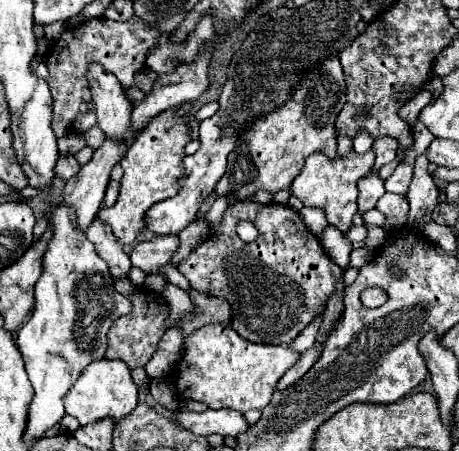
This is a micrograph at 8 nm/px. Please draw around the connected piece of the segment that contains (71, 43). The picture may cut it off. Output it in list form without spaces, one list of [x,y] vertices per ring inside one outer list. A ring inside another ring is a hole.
[[[106,17],[90,19],[86,21],[84,27],[72,27],[62,33],[62,37],[54,43],[46,65],[50,71],[48,85],[54,97],[54,123],[52,129],[56,137],[62,137],[70,131],[74,117],[78,113],[86,113],[90,109],[90,89],[88,89],[88,79],[86,71],[92,61],[98,61],[104,65],[110,73],[114,73],[122,87],[132,87],[134,85],[134,73],[144,69],[146,55],[148,51],[158,43],[160,35],[154,29],[148,29],[146,25],[140,25],[136,17],[130,17],[124,23],[110,21]]]

